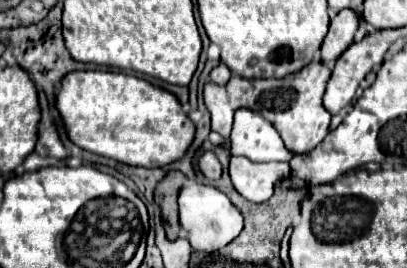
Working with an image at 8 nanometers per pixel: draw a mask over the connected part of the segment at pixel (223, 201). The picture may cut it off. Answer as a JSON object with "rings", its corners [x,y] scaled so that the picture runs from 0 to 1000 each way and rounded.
{"rings":[[[469,679],[440,716],[440,821],[445,843],[464,866],[474,933],[489,940],[528,940],[538,925],[553,925],[597,858],[597,799],[587,791],[587,776],[528,694],[489,679]]]}

